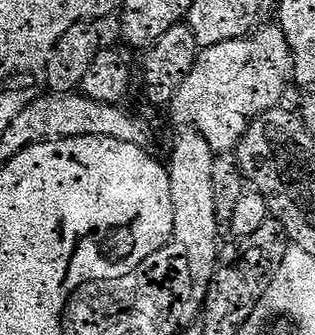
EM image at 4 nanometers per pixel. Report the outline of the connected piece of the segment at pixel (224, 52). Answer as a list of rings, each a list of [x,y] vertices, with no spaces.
[[[278,26],[261,28],[239,40],[202,49],[189,78],[181,82],[181,90],[169,105],[172,122],[194,129],[217,154],[234,153],[234,148],[244,143],[251,123],[277,107],[287,92],[287,83],[292,83],[294,62],[285,34]]]

